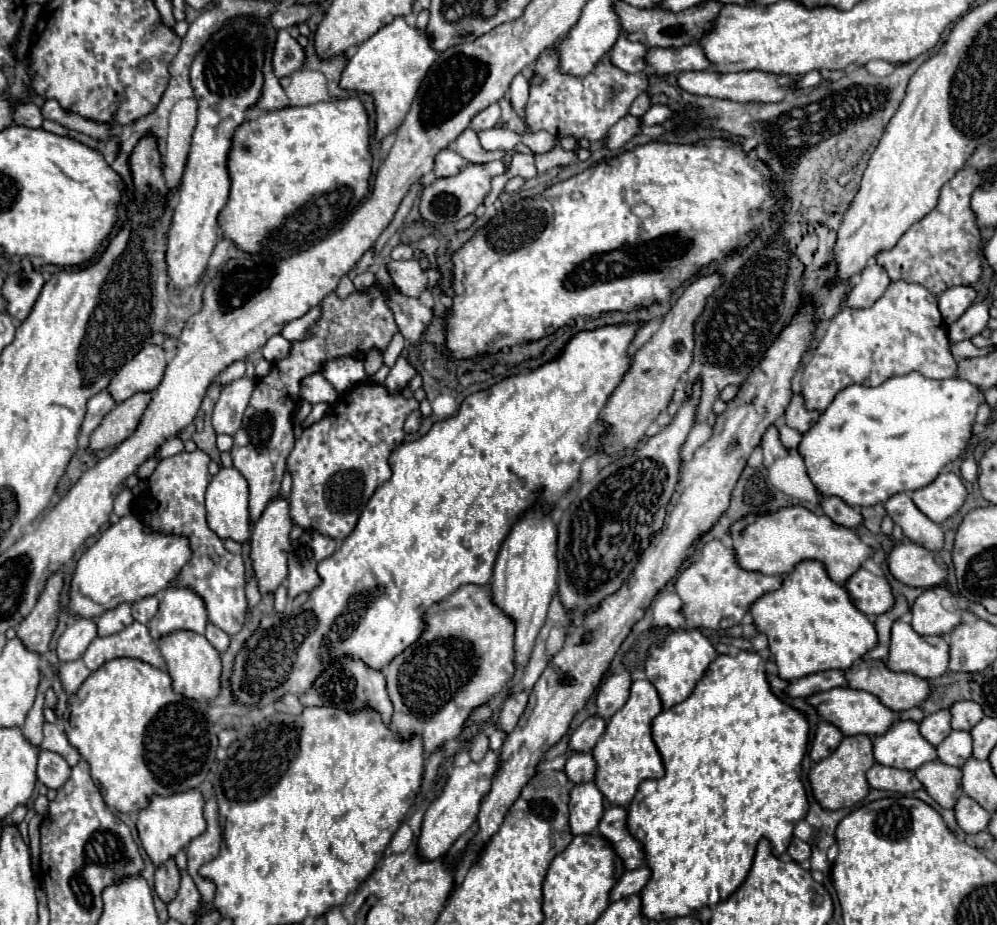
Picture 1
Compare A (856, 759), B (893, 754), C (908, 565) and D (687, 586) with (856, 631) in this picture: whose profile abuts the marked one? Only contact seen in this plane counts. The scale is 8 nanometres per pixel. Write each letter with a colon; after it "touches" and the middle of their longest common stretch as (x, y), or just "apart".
A: apart
B: apart
C: apart
D: touches (763, 595)

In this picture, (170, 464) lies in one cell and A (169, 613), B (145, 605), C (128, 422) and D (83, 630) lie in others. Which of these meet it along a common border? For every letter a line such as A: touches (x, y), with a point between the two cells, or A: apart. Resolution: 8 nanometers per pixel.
A: touches (197, 595)
B: apart
C: apart
D: apart

